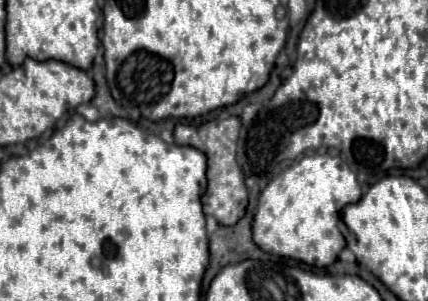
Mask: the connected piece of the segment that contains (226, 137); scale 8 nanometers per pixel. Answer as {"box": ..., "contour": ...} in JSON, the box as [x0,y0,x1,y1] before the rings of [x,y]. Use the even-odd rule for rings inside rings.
{"box":[175,117,247,225],"contour":[[[227,117],[221,121],[209,121],[199,127],[175,127],[175,143],[177,145],[191,145],[207,155],[207,191],[203,195],[203,211],[205,215],[213,215],[219,225],[235,225],[247,207],[247,187],[243,179],[243,171],[235,159],[235,145],[239,137],[241,121],[239,117]]]}

